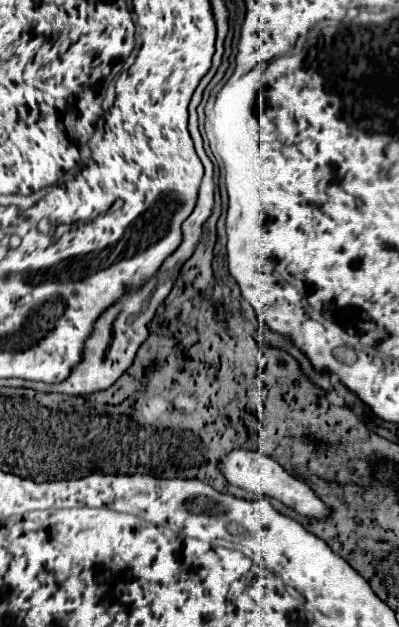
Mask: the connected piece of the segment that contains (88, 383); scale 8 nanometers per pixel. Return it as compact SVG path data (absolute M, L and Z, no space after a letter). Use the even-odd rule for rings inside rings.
M202 80L192 96L192 102L190 102L190 108L188 108L188 130L190 130L190 136L194 140L194 148L196 148L196 154L198 158L202 160L204 164L204 178L202 178L202 184L200 184L200 192L198 192L198 202L196 202L196 208L194 212L184 220L182 224L182 234L184 234L184 240L182 244L178 246L178 250L164 262L164 266L158 270L156 278L152 278L152 282L148 282L148 286L144 286L144 290L138 290L136 294L128 294L128 298L124 298L124 302L118 302L118 306L110 306L108 312L104 312L100 316L100 322L96 322L96 332L92 332L92 338L88 338L88 346L86 346L86 354L84 354L84 362L80 362L80 366L76 366L76 370L72 370L70 378L60 382L60 384L44 384L44 382L30 382L26 384L26 388L32 388L32 390L38 390L38 392L58 392L58 394L92 394L92 392L98 392L98 390L106 390L108 386L112 386L120 374L132 364L132 358L136 356L136 350L144 344L144 340L148 338L148 324L154 320L156 316L156 310L160 308L160 304L164 304L164 300L168 298L184 262L194 254L200 238L202 238L202 228L204 228L204 222L208 220L208 216L212 214L212 204L214 204L214 182L212 182L212 162L210 158L206 156L204 148L202 148L202 138L200 138L200 132L198 132L198 120L196 120L196 106L200 104L202 100L202 92L206 88L206 80Z

